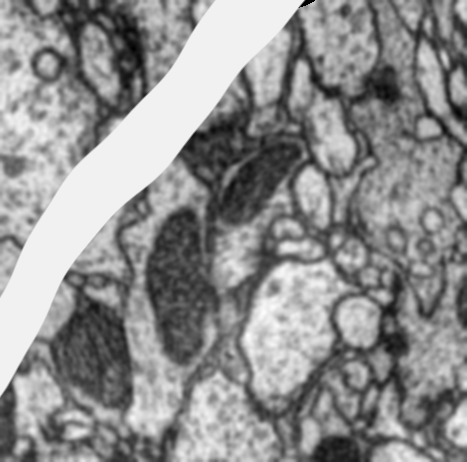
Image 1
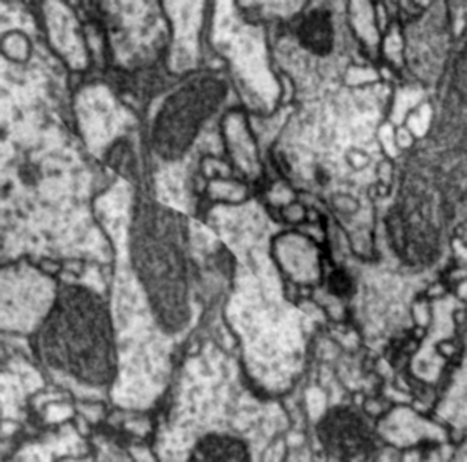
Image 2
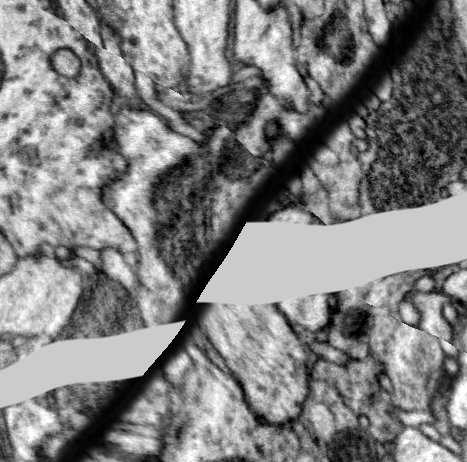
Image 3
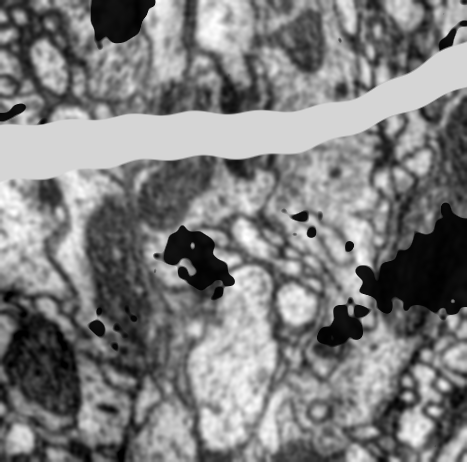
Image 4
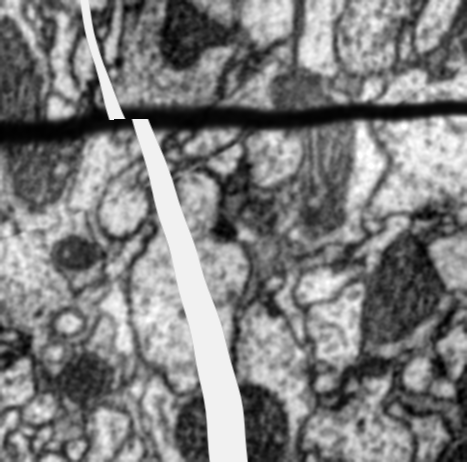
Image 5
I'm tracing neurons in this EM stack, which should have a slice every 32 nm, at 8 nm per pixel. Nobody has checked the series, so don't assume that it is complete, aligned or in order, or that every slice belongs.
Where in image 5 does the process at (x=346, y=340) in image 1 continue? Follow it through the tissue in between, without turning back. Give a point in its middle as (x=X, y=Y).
(x=119, y=216)

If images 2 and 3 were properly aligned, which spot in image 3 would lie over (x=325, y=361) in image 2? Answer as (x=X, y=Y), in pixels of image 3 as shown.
(x=324, y=382)

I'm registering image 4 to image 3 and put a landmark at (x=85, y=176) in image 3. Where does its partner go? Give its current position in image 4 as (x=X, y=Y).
(x=32, y=231)

